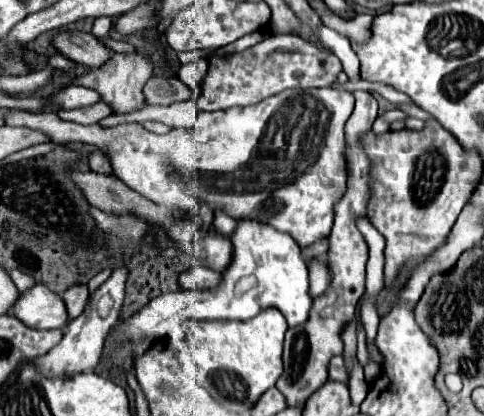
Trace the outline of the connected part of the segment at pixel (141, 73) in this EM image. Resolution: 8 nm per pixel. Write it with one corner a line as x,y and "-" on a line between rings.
133,51
133,53
113,53
107,63
103,63
97,69
87,71
85,75
71,81
71,85
83,85
91,87
101,93
101,99
113,107
115,113
131,113
135,109
145,107
143,97
143,85
153,75
153,61
149,55

